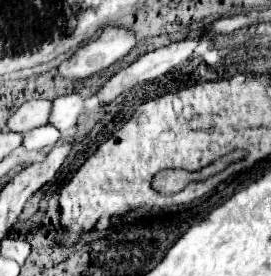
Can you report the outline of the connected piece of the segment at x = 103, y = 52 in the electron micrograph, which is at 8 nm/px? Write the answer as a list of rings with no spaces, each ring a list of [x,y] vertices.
[[[107,25],[103,27],[99,39],[87,41],[69,59],[59,65],[59,73],[65,79],[85,79],[91,77],[115,61],[123,59],[137,45],[137,35],[127,27]]]

